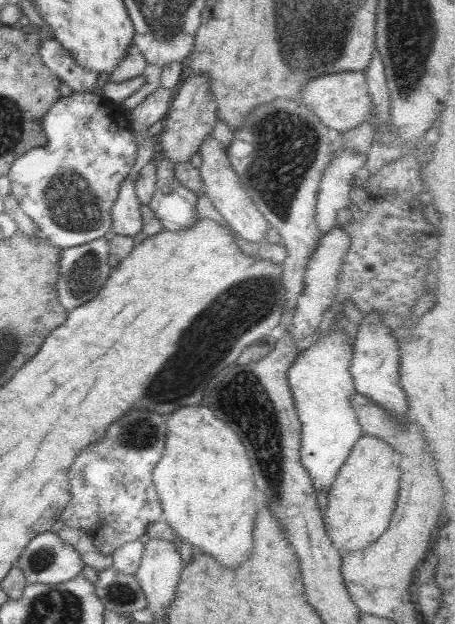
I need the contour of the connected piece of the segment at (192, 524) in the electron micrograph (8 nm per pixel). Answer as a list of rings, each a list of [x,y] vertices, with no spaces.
[[[201,404],[178,408],[167,416],[165,424],[167,424],[165,448],[152,476],[163,508],[163,520],[169,524],[177,537],[193,545],[195,550],[207,552],[217,562],[221,562],[221,566],[225,568],[239,566],[249,558],[253,550],[251,532],[259,502],[251,462],[245,454],[244,444],[239,442],[239,436],[227,424],[223,424],[220,418],[215,418],[213,412]]]

